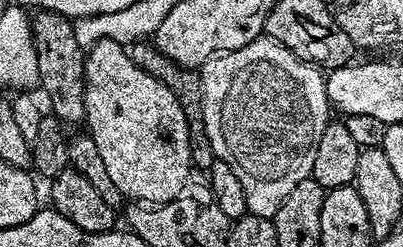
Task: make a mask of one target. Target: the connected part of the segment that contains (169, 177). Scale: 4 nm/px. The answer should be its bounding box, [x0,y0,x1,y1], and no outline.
[83,42,193,204]

